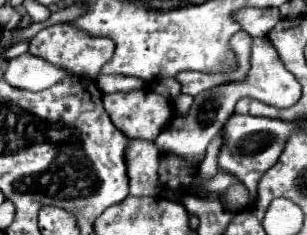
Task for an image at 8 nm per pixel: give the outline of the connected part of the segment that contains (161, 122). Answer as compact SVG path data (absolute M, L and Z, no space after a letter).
M151 90L105 94L103 106L111 122L129 138L155 140L173 116L171 100Z

